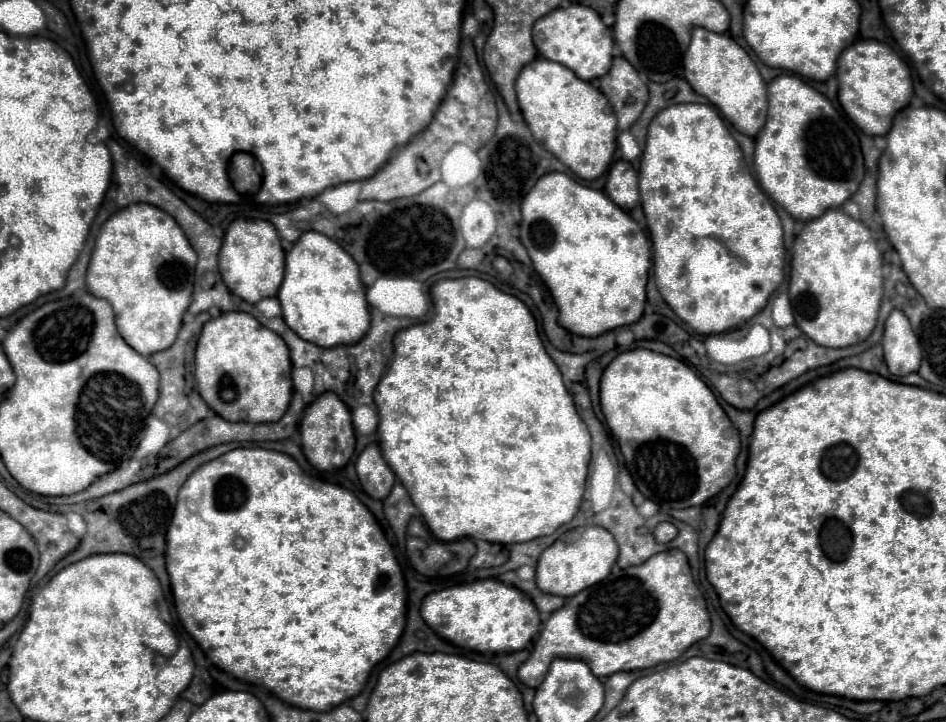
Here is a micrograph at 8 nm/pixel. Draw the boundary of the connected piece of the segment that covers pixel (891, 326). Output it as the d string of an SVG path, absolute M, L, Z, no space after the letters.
M895 309L885 321L881 345L885 351L885 363L893 375L903 377L919 369L921 363L919 341L911 331L907 317L899 309Z

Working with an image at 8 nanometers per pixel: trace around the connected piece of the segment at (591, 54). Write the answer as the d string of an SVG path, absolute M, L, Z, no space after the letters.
M585 5L559 7L547 13L545 17L541 17L533 25L533 43L545 59L569 67L583 81L603 77L611 67L611 59L613 59L611 29L601 21L595 9Z

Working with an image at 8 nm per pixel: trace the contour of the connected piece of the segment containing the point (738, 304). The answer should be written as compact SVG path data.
M681 103L655 115L638 171L641 206L653 244L655 283L667 305L699 335L727 333L757 315L783 281L781 221L747 173L743 153L711 105Z

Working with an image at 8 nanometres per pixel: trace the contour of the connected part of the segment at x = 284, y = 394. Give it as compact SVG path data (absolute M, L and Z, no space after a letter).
M241 311L221 313L201 329L195 351L195 379L203 401L223 419L249 423L279 421L293 393L289 347L253 315Z

